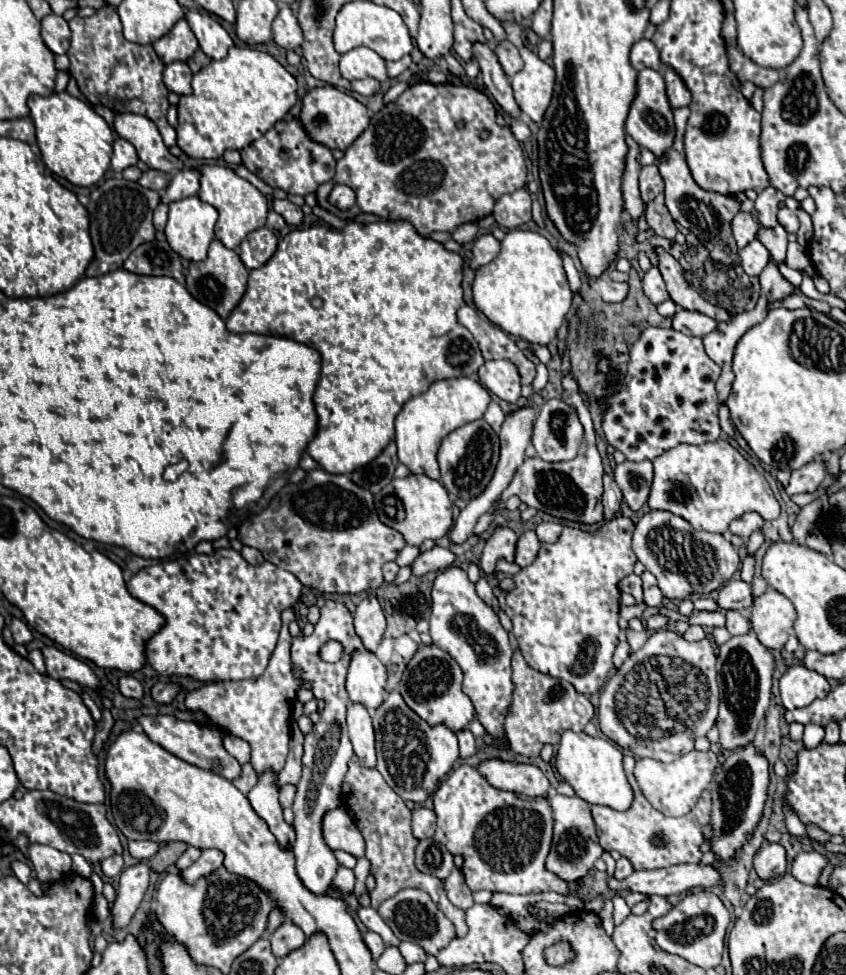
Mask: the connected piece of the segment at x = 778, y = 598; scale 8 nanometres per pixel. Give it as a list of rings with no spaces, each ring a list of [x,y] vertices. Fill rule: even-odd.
[[[776,590],[764,592],[754,600],[750,608],[750,622],[758,640],[770,650],[782,650],[792,624],[796,620],[796,610],[792,602]]]

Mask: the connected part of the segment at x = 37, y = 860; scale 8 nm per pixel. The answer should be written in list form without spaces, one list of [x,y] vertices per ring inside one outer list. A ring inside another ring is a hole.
[[[36,844],[36,846],[28,846],[28,854],[30,854],[30,862],[36,870],[36,876],[38,880],[42,882],[58,882],[62,880],[68,872],[70,872],[70,866],[72,866],[72,858],[52,846],[42,846],[42,844]]]

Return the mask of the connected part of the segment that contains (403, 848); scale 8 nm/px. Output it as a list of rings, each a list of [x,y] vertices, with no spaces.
[[[354,756],[350,760],[348,774],[342,782],[342,802],[352,812],[354,822],[358,830],[362,832],[366,840],[366,858],[372,862],[372,874],[376,878],[376,888],[370,892],[372,896],[372,908],[378,908],[384,900],[398,894],[404,888],[418,888],[430,894],[434,904],[444,912],[448,920],[456,926],[456,934],[462,938],[468,932],[468,926],[464,922],[464,910],[456,908],[444,890],[444,884],[440,878],[432,874],[422,874],[414,864],[414,850],[418,846],[418,840],[412,836],[410,830],[410,810],[406,808],[404,800],[384,782],[380,772],[376,768],[366,768],[360,764],[360,760]]]

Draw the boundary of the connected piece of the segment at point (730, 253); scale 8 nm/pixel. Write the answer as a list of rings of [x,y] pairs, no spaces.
[[[668,150],[664,156],[658,158],[658,172],[664,180],[666,208],[670,210],[672,218],[698,236],[698,240],[710,250],[712,260],[724,262],[726,266],[736,262],[738,260],[738,248],[736,248],[736,242],[734,242],[732,232],[730,232],[730,222],[740,212],[740,202],[732,196],[724,196],[718,192],[708,192],[708,190],[700,188],[694,182],[684,156],[676,150]]]

